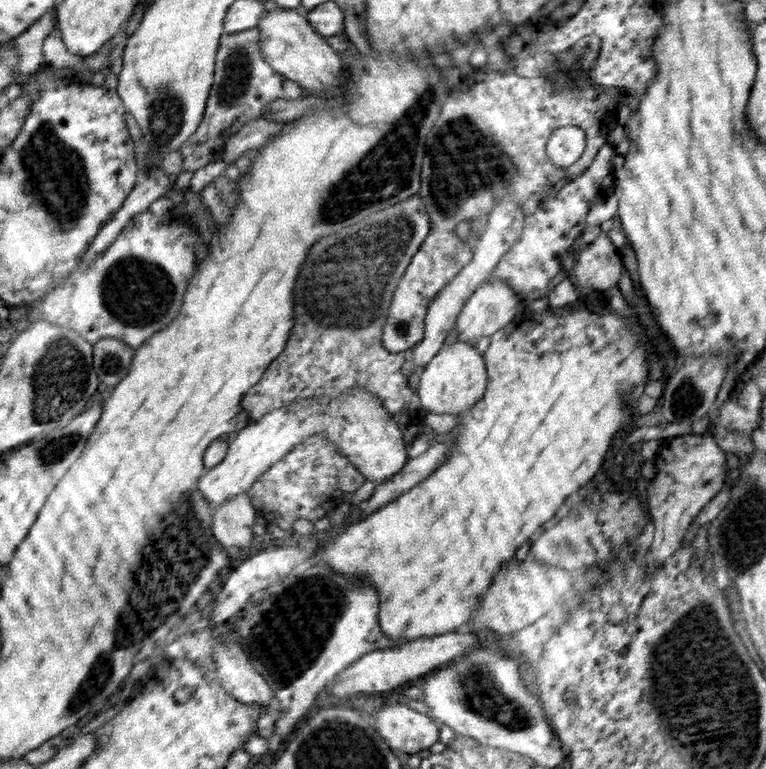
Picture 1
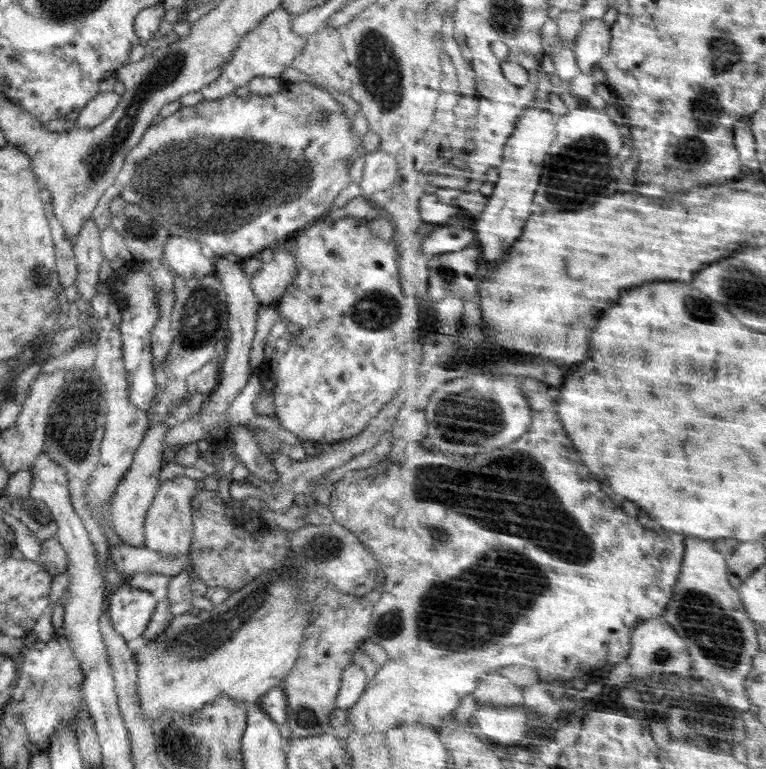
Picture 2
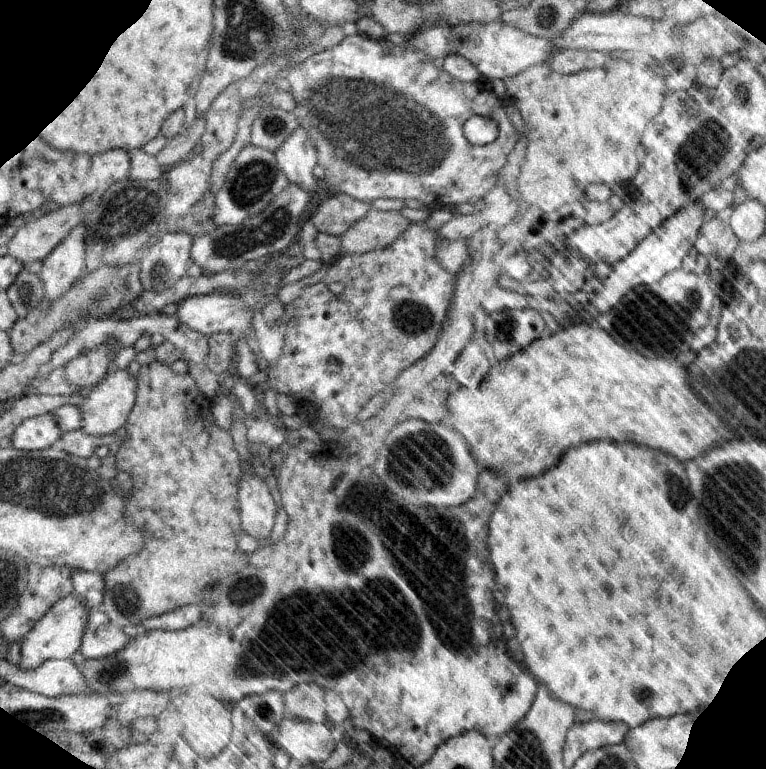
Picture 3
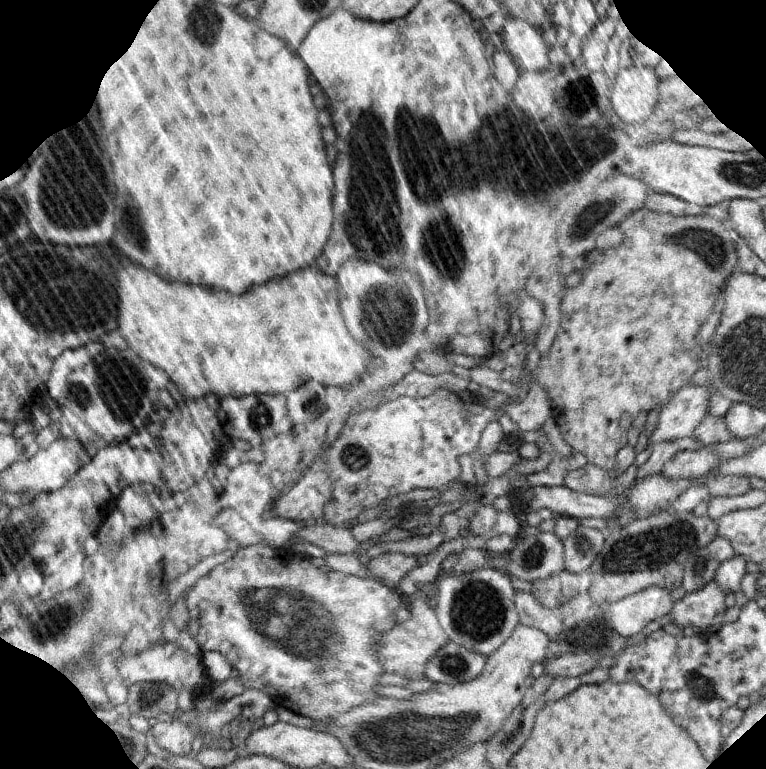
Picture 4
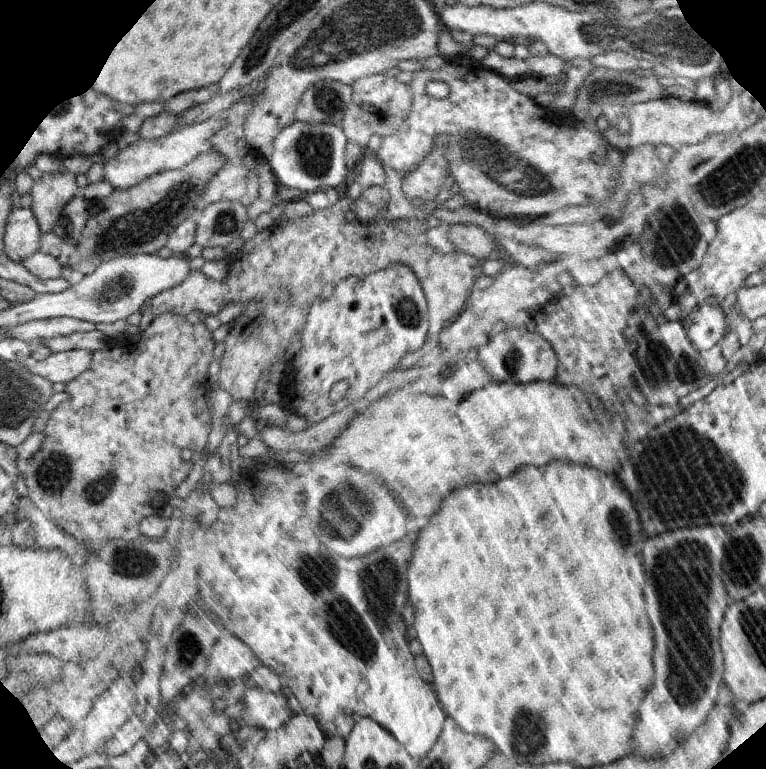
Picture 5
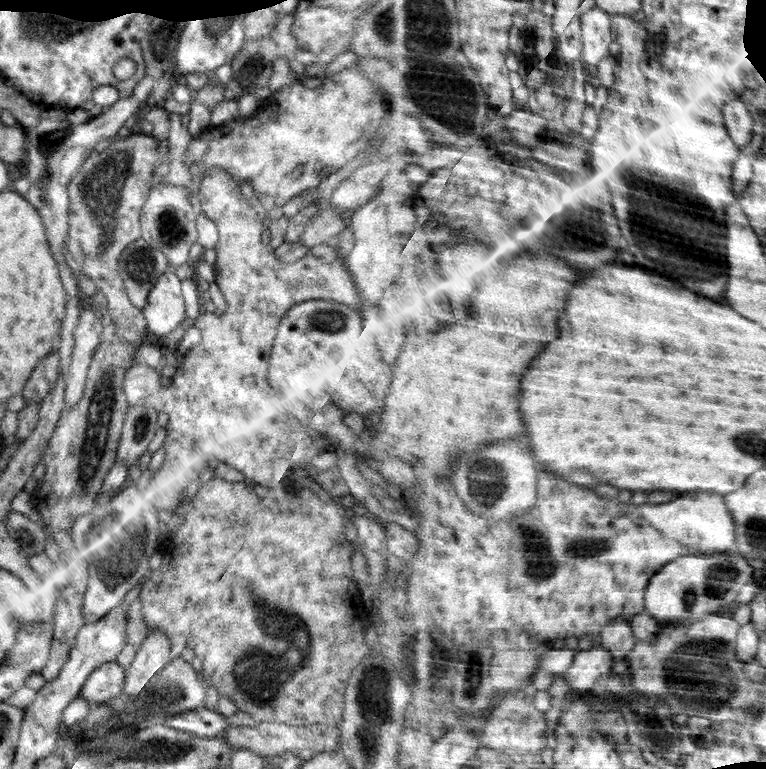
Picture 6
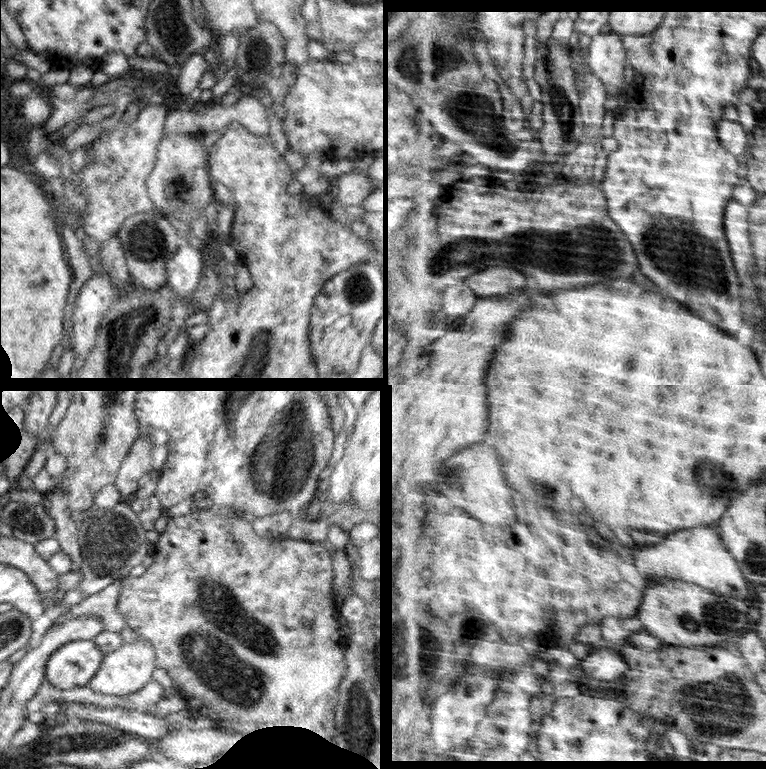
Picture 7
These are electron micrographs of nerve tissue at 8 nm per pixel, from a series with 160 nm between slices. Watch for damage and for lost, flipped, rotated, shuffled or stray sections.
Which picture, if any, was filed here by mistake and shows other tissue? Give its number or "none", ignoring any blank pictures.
1

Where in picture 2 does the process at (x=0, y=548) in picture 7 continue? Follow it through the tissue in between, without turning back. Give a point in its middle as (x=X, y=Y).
(x=18, y=447)

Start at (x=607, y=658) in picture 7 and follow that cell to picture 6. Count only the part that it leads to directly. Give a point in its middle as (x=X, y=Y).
(x=589, y=667)

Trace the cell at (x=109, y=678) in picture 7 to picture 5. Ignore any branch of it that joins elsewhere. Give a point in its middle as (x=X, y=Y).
(x=61, y=367)

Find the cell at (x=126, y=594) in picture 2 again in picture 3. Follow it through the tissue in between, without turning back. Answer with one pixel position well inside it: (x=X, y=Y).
(x=35, y=435)

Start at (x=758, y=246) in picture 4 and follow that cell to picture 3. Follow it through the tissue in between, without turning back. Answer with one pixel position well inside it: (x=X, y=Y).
(x=102, y=638)

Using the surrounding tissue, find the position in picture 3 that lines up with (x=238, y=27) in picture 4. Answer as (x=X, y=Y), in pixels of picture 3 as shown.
(x=600, y=696)

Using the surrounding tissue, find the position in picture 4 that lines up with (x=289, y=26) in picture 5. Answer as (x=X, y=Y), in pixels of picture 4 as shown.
(x=501, y=739)

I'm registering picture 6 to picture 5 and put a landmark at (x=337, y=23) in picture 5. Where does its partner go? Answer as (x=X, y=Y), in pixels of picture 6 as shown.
(x=90, y=207)

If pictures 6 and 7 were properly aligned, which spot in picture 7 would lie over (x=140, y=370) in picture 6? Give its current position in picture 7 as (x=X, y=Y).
(x=152, y=354)

